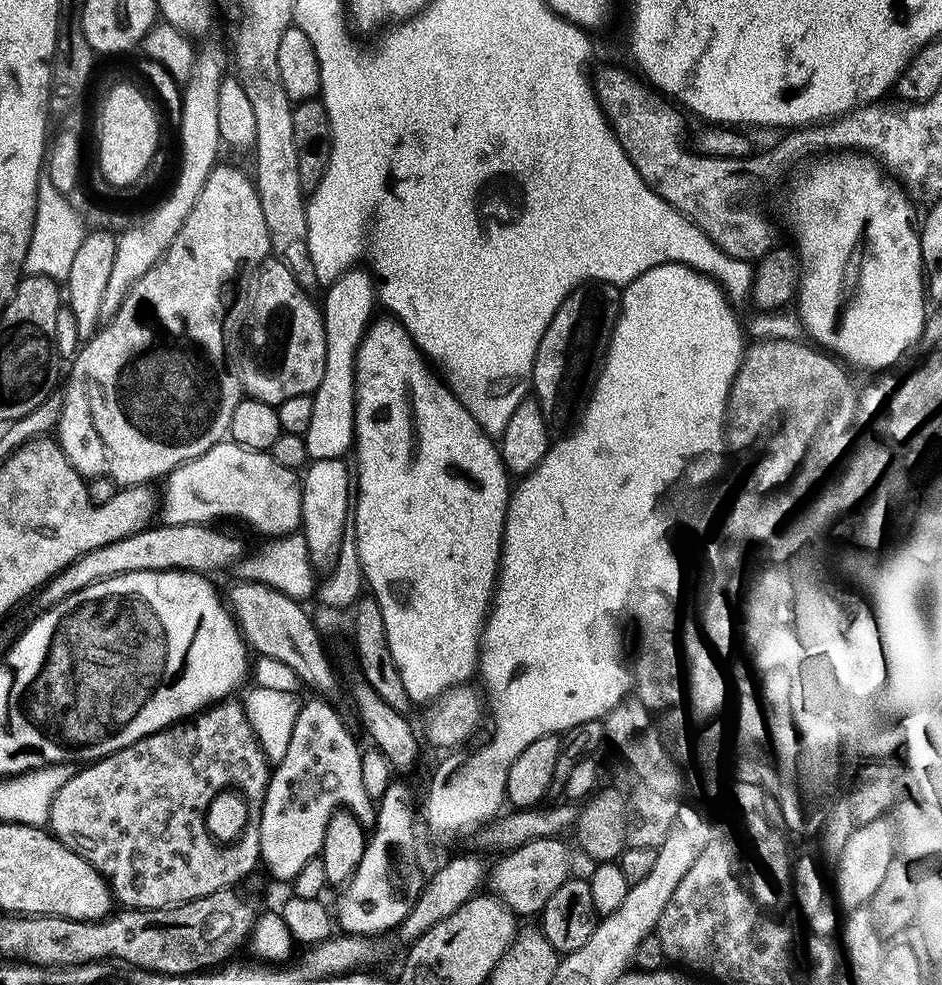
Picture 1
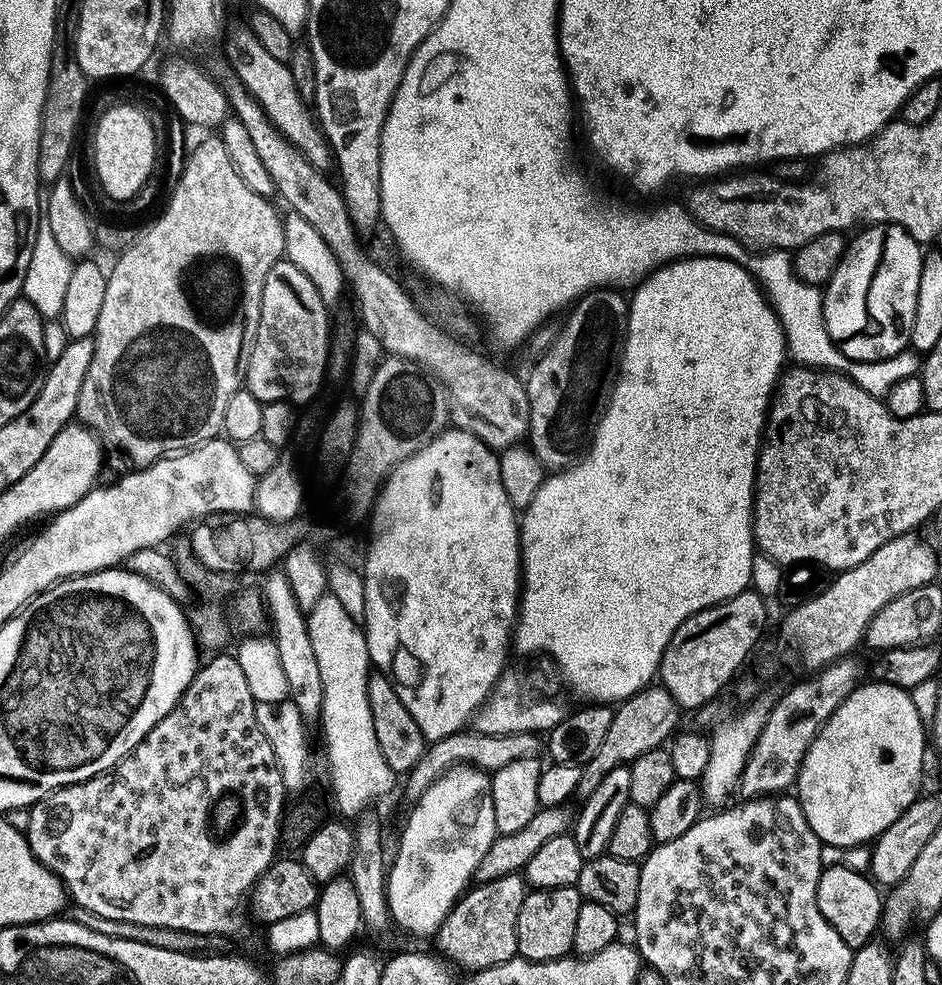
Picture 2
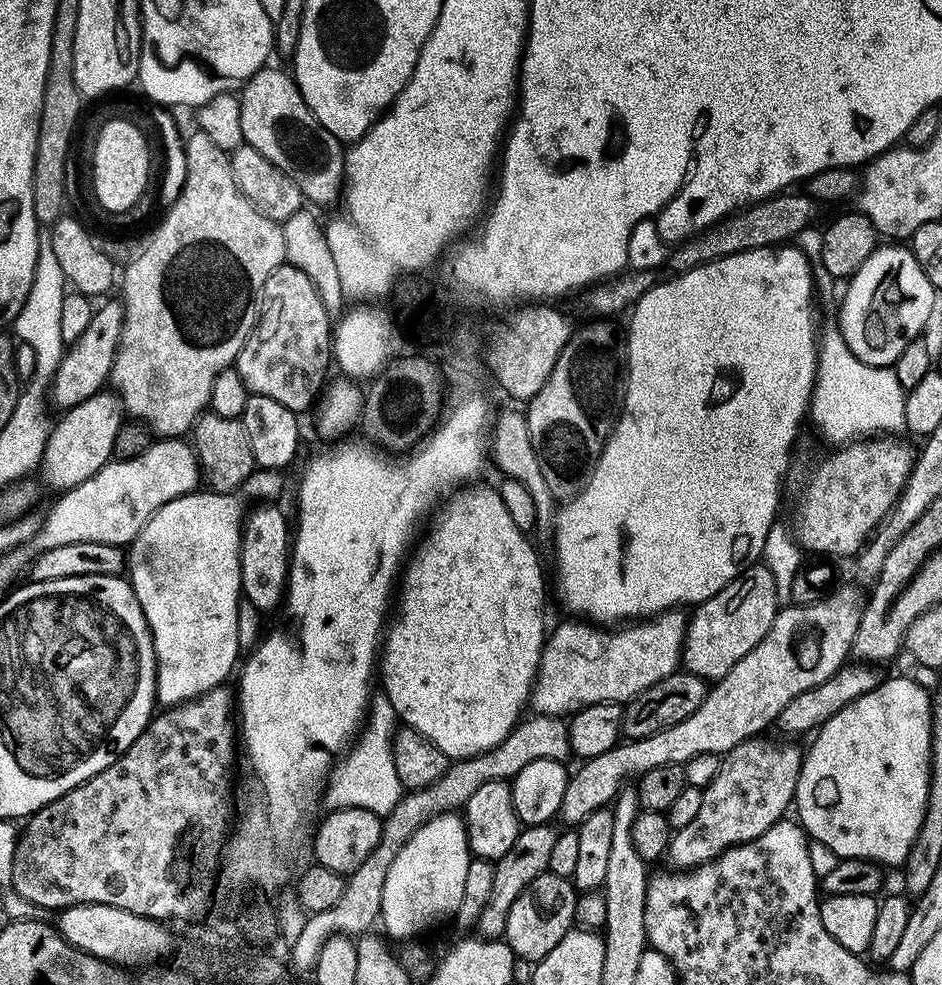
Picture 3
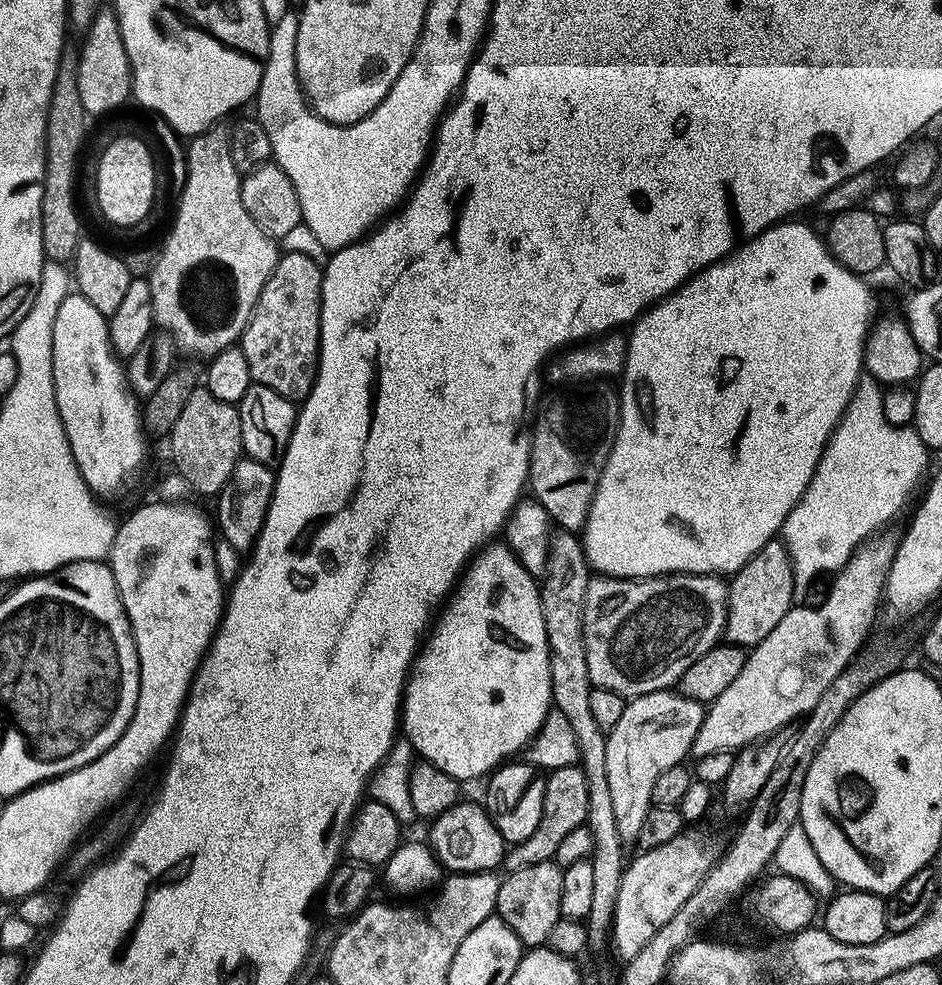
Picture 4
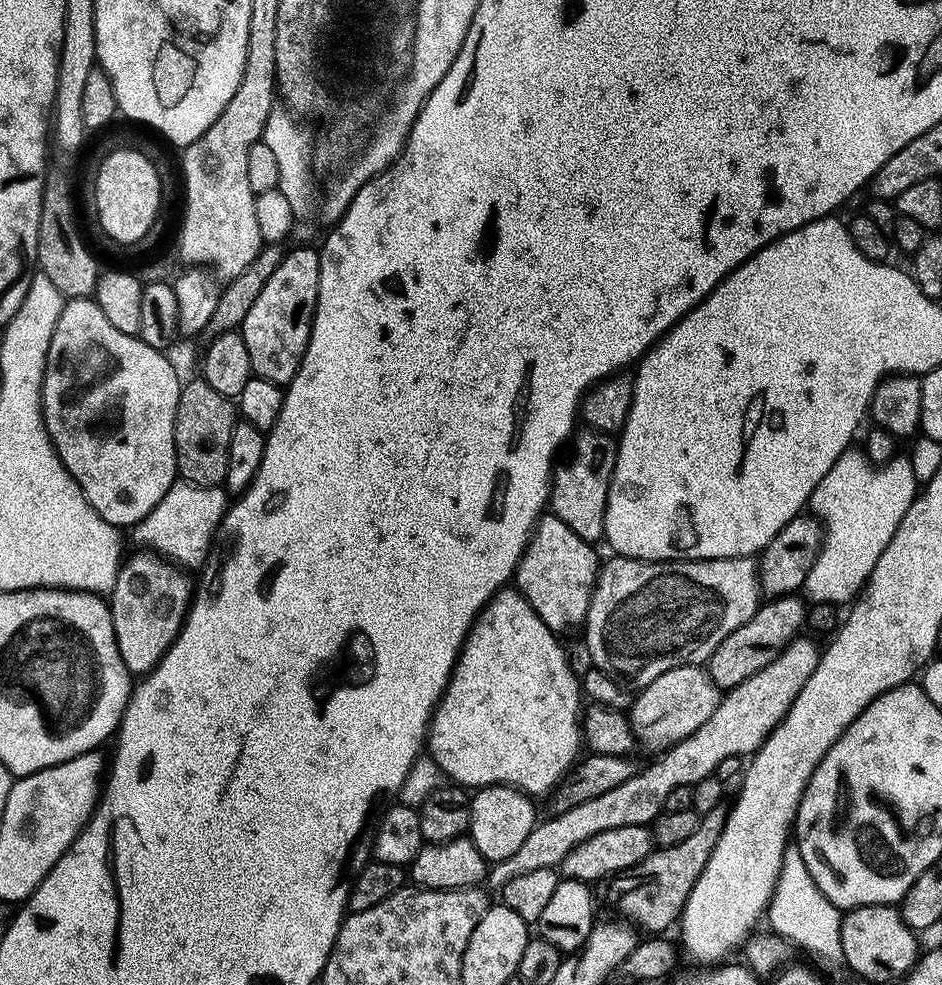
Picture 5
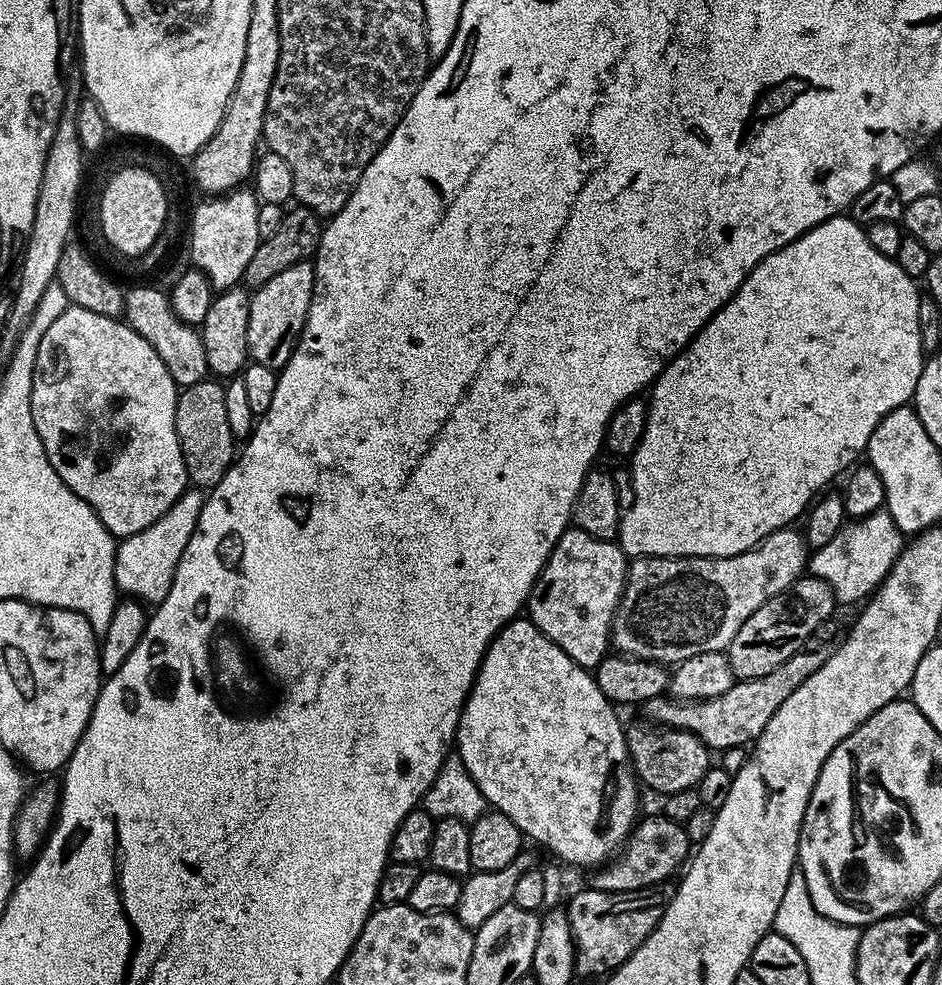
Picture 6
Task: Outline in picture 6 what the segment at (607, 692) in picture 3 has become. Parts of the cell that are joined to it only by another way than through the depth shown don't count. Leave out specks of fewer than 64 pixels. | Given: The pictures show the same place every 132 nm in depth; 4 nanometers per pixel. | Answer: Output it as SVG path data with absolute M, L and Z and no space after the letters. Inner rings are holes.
M795 527L779 528L777 532L771 532L761 544L755 548L746 550L742 554L734 554L733 556L638 556L629 563L628 577L624 583L624 589L620 595L620 601L616 607L616 613L612 619L612 635L610 644L617 653L633 656L636 660L653 660L656 664L665 666L675 666L686 658L694 658L694 654L706 654L707 652L724 652L728 647L728 643L734 638L734 634L738 634L738 630L742 626L742 622L746 622L746 618L750 618L754 614L754 610L758 610L758 606L762 606L770 598L774 598L778 594L788 591L790 585L797 578L805 575L806 565L810 560L810 549L806 543L805 537L799 531L795 532Z

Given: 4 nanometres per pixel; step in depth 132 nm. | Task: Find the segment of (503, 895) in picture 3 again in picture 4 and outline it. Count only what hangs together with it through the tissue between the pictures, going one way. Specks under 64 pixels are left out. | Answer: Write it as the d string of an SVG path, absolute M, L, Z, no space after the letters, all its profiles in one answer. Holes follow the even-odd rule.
M571 764L565 768L551 769L546 776L546 799L542 802L542 822L538 822L538 830L534 830L534 834L530 834L526 842L513 844L507 849L503 867L508 872L513 872L553 859L558 845L566 838L566 834L585 827L589 810L590 786L583 767Z

